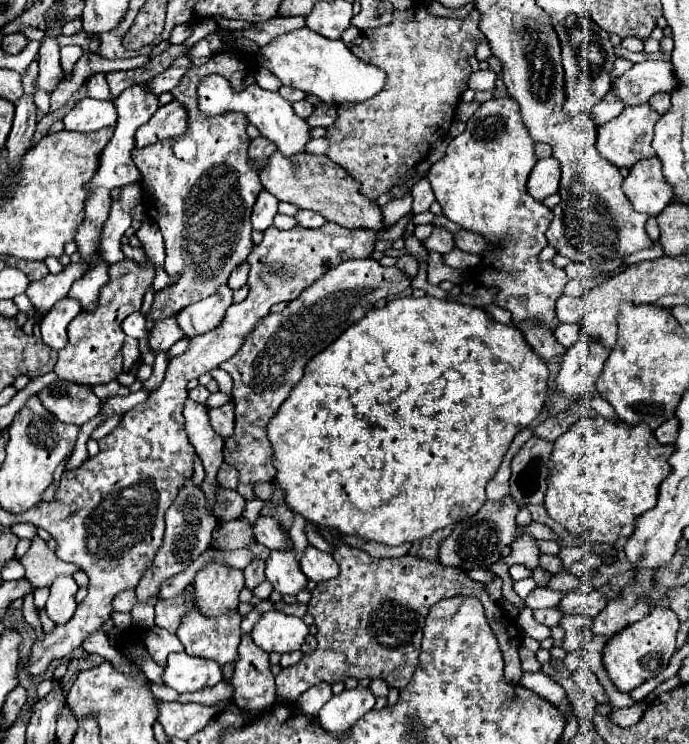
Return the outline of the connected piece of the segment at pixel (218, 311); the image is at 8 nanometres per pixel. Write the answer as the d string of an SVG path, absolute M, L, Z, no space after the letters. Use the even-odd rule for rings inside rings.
M223 284L209 298L187 306L179 314L179 326L185 332L185 336L189 336L189 338L193 338L197 334L205 334L221 324L225 310L231 304L233 304L233 290L229 288L229 284Z

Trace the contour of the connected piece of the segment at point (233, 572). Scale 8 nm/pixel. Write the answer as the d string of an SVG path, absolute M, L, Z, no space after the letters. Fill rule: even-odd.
M207 562L195 574L195 596L201 612L209 616L225 614L239 604L239 592L245 586L243 570L225 562Z

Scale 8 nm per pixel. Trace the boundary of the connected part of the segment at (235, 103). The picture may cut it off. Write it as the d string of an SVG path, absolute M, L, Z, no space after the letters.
M211 74L199 82L197 96L199 96L199 110L205 116L219 116L219 114L227 114L227 112L245 114L247 120L259 128L261 136L267 138L269 142L273 142L285 158L291 160L293 156L307 152L307 142L311 140L311 126L301 116L295 114L293 106L287 100L283 100L279 96L279 92L269 92L269 90L257 88L257 84L251 84L249 88L235 92L223 76Z

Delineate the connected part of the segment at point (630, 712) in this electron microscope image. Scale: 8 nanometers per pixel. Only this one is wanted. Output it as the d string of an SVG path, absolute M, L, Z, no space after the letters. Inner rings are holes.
M637 702L637 704L635 704L635 706L631 706L631 708L613 710L609 718L611 718L615 724L619 724L621 728L627 728L627 726L637 724L637 722L641 720L641 716L643 716L643 712L645 712L645 710L647 710L647 704L645 704L645 702Z

